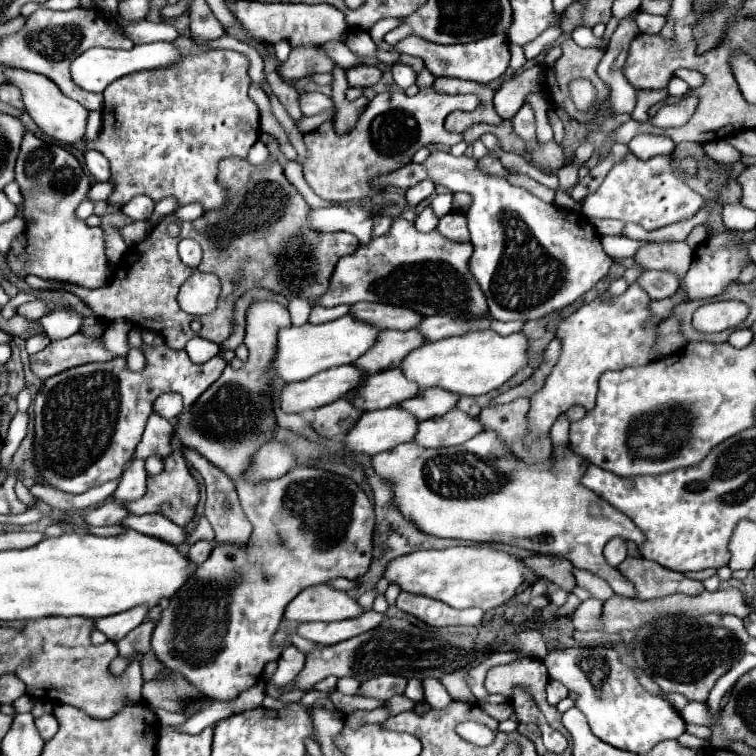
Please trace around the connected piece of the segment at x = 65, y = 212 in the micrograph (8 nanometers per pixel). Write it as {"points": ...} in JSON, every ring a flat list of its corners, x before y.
{"points":[[27,131,15,167,15,181,19,183,23,195,25,231,5,253,9,273,19,279,37,275,47,281,73,283,81,287,107,285,111,273,105,257,105,233,91,231,85,221,75,217,75,209,91,187,89,177,83,173,79,161,63,147,43,143,31,131]]}

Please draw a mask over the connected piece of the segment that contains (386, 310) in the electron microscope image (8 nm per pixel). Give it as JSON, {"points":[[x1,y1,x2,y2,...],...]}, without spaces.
{"points":[[355,303,349,307,349,315,357,321,375,325,377,329,395,329,395,331,409,331,423,317,419,313,411,313,411,309,385,305,385,303]]}

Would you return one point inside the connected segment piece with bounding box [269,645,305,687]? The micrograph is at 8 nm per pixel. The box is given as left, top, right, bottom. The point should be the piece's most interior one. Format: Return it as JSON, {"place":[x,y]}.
{"place":[291,660]}

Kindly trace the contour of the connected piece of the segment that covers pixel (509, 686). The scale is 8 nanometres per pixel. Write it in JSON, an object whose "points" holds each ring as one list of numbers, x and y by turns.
{"points":[[524,657,510,664,492,667,486,674,484,686,489,693,503,693,511,697,515,685,527,685,535,695,535,703,547,717,547,723,569,737,567,729,561,723,561,713,547,703,545,687,549,683,549,675,542,660]]}

